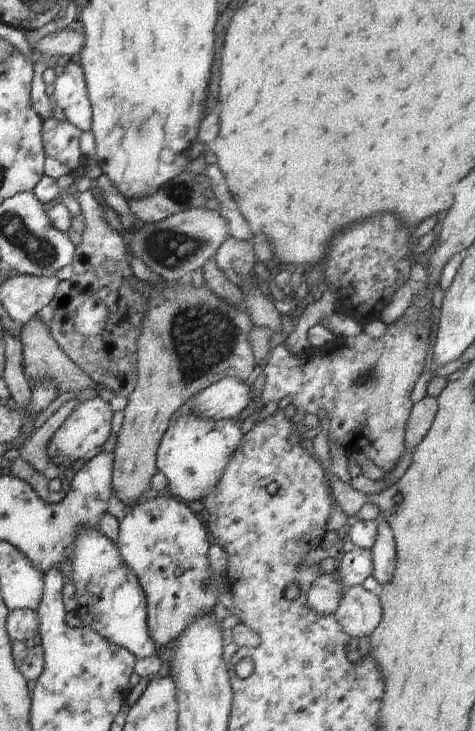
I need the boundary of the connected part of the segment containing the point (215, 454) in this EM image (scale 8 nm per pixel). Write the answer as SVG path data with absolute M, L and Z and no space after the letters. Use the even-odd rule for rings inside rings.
M192 398L186 400L169 421L170 426L164 432L156 454L157 472L166 476L175 498L198 508L202 498L218 486L230 458L242 442L248 423L242 423L238 417L202 420L202 416L194 416L192 412Z

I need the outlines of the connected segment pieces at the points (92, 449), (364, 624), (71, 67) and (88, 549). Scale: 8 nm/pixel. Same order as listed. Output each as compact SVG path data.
M99 397L80 402L72 414L64 420L62 426L54 432L54 436L48 442L46 454L50 456L50 462L59 467L70 467L80 458L89 461L97 454L102 453L102 446L111 434L111 422L113 417L110 404Z
M358 585L344 589L342 600L333 615L348 636L364 642L378 628L382 613L376 592Z
M70 62L56 77L50 100L64 112L68 122L82 131L92 128L92 106L81 64Z
M80 528L78 540L74 542L74 558L72 558L72 580L74 580L76 602L76 616L82 622L81 626L90 628L106 640L125 648L137 659L148 658L156 654L156 644L152 642L148 632L148 615L146 612L146 596L138 582L138 577L126 566L117 545L112 544L102 532L94 528Z

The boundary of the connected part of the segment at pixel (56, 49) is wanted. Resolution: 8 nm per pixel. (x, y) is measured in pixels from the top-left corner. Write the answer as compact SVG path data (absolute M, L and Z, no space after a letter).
M66 28L40 38L31 48L40 52L42 56L52 57L54 61L62 56L62 54L67 54L68 56L74 56L77 53L80 54L84 48L84 40L86 40L84 30L81 32Z

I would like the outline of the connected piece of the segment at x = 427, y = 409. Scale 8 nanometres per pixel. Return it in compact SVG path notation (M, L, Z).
M424 397L417 404L413 404L404 433L405 451L413 450L422 442L428 430L430 430L437 413L437 399Z

